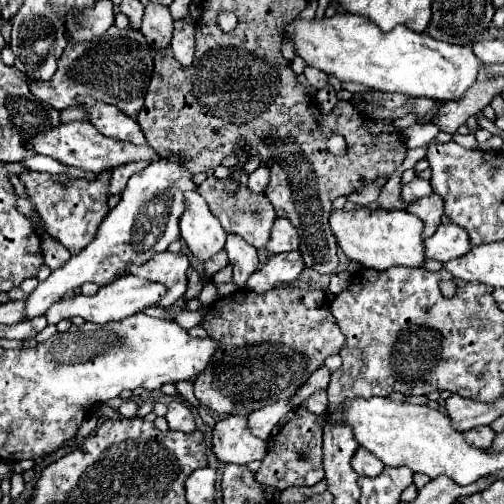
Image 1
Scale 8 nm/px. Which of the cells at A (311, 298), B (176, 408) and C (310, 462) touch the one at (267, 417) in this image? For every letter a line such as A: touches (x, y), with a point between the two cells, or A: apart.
A: touches (269, 404)
B: apart
C: touches (279, 421)

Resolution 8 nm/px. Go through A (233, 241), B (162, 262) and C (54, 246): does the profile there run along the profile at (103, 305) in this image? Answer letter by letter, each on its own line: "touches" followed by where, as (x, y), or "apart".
A: apart
B: touches (152, 281)
C: apart

